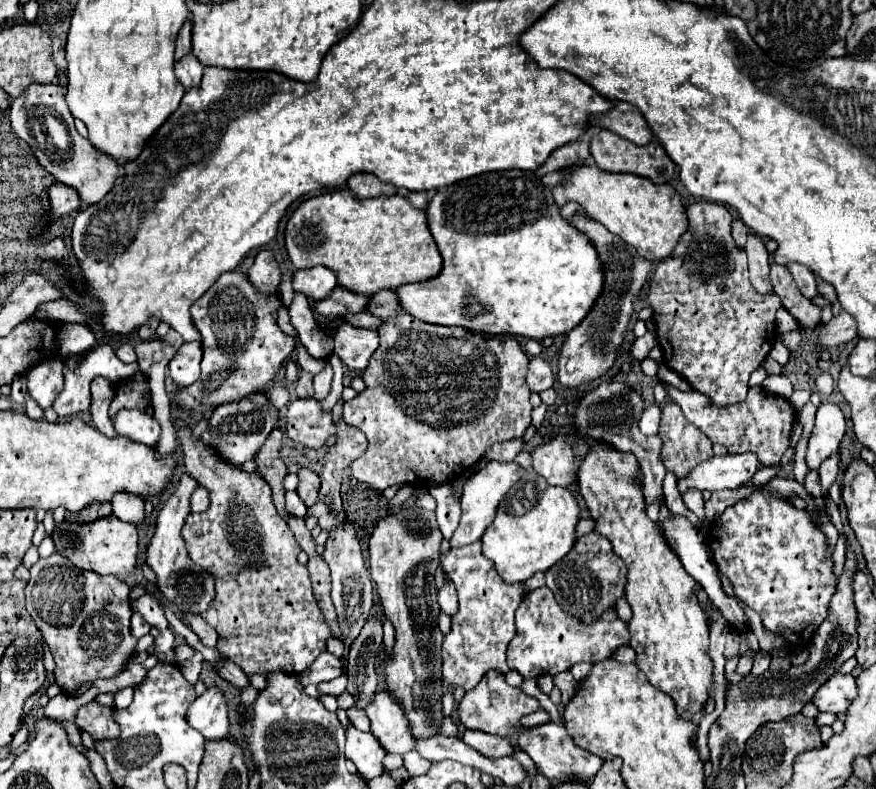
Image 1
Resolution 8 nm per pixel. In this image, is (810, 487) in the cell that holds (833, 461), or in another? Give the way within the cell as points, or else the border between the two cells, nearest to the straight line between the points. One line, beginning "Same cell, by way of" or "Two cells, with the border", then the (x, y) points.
Two cells, with the border (818, 470), (820, 486), (822, 489), (822, 496)

